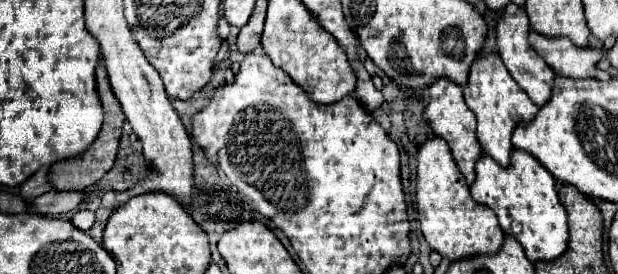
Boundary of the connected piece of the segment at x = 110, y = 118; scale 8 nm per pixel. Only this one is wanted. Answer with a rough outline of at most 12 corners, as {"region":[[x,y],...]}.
{"region":[[102,60],[104,124],[82,154],[52,166],[54,190],[82,190],[112,168],[124,116]]}

